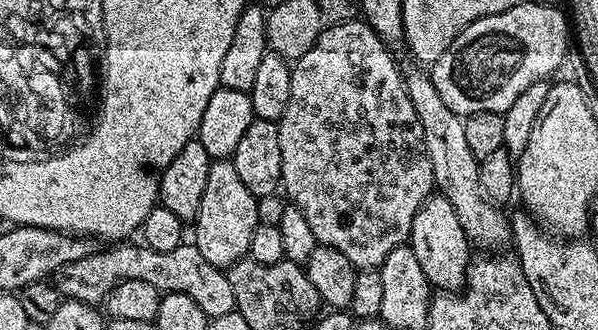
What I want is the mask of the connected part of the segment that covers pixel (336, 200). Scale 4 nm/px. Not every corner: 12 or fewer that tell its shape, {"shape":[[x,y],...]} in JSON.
{"shape":[[364,19],[294,61],[282,189],[359,270],[435,188]]}

